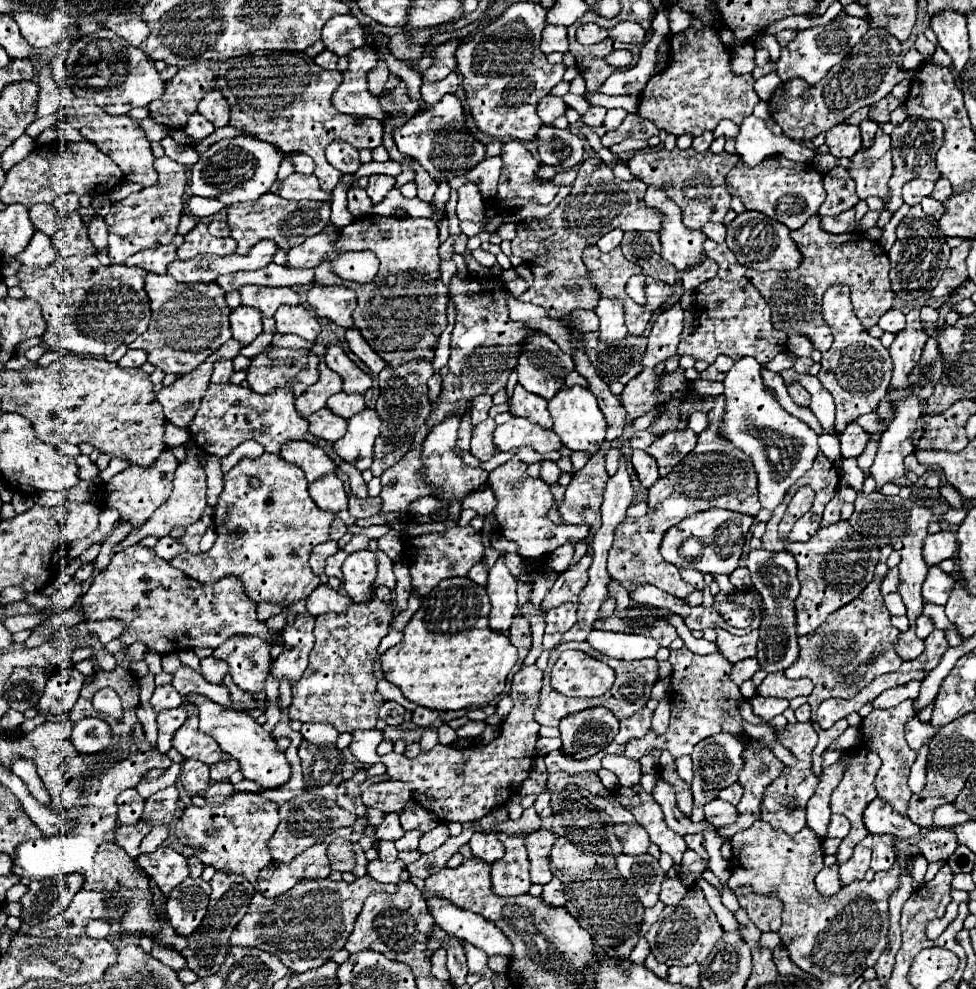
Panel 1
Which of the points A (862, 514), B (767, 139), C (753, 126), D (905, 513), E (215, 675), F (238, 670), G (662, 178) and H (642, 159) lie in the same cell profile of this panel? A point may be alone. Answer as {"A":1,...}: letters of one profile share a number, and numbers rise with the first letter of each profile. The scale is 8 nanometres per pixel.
{"A":1,"B":2,"C":2,"D":1,"E":3,"F":4,"G":5,"H":5}

